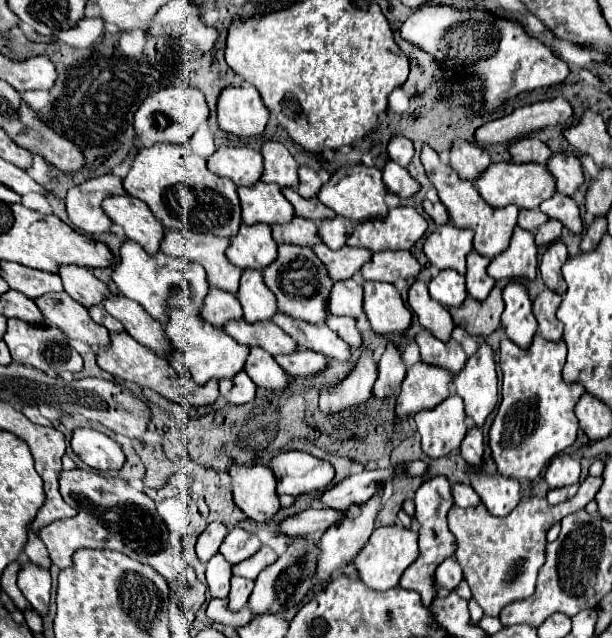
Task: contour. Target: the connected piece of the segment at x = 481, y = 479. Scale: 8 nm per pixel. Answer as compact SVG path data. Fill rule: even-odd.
M471 473L471 487L477 491L485 507L497 517L507 517L521 501L519 481L503 475Z

